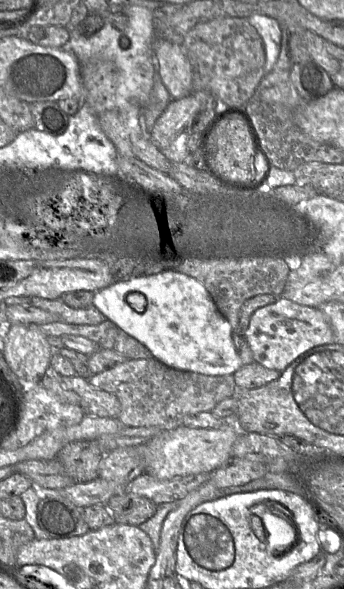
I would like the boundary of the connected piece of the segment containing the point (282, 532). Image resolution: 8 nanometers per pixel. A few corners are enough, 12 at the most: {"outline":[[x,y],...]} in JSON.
{"outline":[[251,507],[271,549],[284,550],[296,527],[280,510]]}

